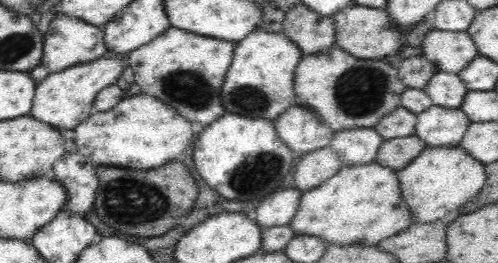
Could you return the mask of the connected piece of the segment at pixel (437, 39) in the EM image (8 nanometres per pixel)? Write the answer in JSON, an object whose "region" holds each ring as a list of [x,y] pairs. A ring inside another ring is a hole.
{"region":[[[432,29],[424,35],[423,44],[416,52],[434,64],[438,72],[455,74],[479,56],[474,40],[467,31],[448,32],[438,29]]]}

